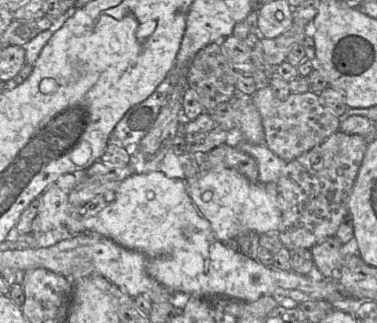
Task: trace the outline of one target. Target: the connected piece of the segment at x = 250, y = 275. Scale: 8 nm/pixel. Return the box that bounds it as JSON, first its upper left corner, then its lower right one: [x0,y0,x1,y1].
[32,170,347,302]

